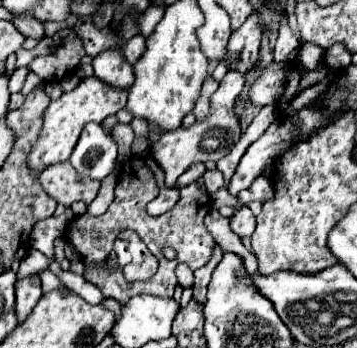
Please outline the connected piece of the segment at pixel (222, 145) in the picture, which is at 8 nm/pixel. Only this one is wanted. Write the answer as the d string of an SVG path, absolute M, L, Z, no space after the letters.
M227 71L225 77L219 83L219 89L211 95L211 113L203 121L195 121L191 127L177 127L175 131L167 131L161 135L159 141L151 145L151 155L157 161L157 165L165 171L165 183L167 187L175 187L175 181L181 173L185 173L193 163L205 163L209 159L219 161L223 155L227 155L233 145L241 137L241 123L237 115L233 113L233 105L237 95L241 93L245 85L245 77L235 71Z

